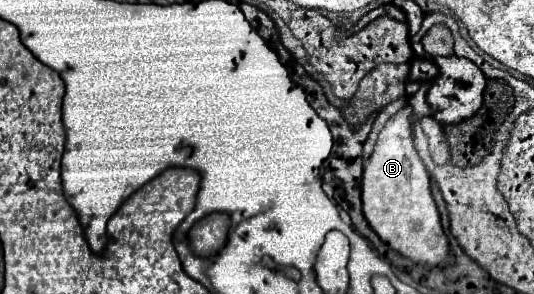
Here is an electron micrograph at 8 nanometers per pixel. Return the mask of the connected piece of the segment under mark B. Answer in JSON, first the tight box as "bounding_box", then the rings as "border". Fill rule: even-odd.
{"bounding_box":[363,106,451,268],"border":[[[411,106],[399,110],[381,130],[371,158],[363,166],[363,214],[379,238],[395,252],[427,268],[451,264],[449,240],[431,196],[429,174],[415,152],[411,132]]]}

